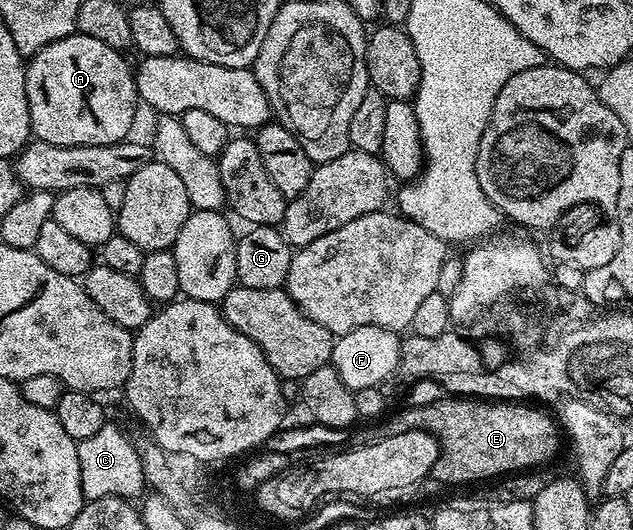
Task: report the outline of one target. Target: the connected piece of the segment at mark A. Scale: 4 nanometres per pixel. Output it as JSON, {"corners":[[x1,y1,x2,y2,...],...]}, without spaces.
{"corners":[[79,32,54,40,54,44,46,44,46,48,31,55,24,75,32,134,41,142,59,146,105,146,125,141,136,122,138,95,133,67,128,67,124,57,121,51,110,48,110,44,102,44,102,40]]}

